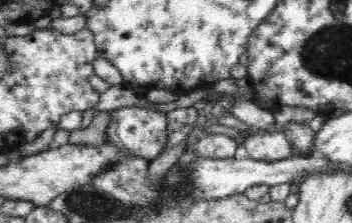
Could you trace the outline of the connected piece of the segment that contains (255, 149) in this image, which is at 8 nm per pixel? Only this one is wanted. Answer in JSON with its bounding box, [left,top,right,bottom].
[242,130,294,162]

